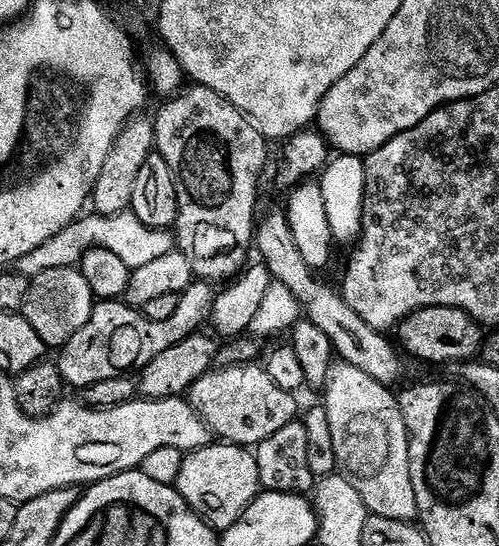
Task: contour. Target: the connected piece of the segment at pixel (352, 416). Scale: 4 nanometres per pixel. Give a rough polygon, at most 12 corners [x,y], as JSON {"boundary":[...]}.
{"boundary":[[345,361],[325,393],[368,515],[415,522],[398,397]]}

